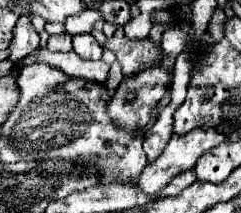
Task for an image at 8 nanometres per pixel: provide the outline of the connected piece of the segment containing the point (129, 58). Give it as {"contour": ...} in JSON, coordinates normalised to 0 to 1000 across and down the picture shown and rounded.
{"contour":[[[490,131],[473,150],[473,169],[456,188],[440,188],[432,225],[481,254],[481,282],[506,300],[506,338],[515,338],[523,366],[539,366],[548,347],[564,347],[589,300],[639,310],[639,282],[664,254],[664,225],[639,216],[622,178],[548,197],[548,188],[531,188],[515,169],[506,131]]]}

